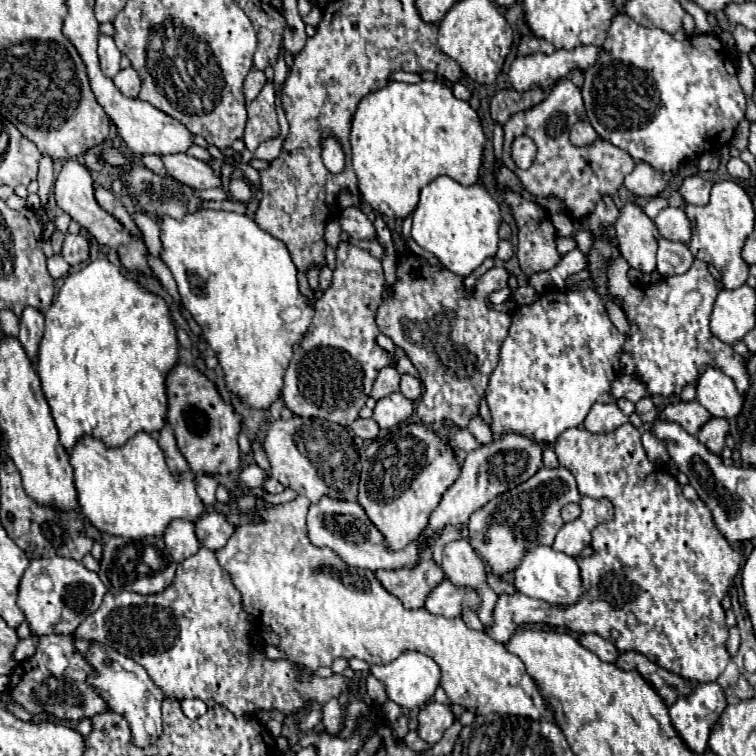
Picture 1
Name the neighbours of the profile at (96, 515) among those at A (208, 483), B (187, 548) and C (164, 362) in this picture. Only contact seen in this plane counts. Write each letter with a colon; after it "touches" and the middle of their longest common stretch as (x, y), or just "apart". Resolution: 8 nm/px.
A: touches (197, 494)
B: touches (176, 519)
C: touches (106, 443)

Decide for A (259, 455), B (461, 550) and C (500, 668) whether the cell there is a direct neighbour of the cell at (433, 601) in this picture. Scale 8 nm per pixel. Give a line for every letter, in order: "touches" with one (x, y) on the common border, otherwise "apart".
A: apart
B: touches (469, 587)
C: touches (441, 615)

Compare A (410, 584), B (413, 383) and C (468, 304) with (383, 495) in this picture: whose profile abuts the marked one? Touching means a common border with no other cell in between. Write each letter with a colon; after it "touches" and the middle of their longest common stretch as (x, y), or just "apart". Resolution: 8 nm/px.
A: apart
B: apart
C: touches (428, 425)

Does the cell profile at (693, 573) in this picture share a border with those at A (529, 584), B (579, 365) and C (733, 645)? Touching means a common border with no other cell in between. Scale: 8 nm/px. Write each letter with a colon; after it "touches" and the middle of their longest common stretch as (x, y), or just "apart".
A: touches (559, 604)
B: touches (563, 431)
C: touches (726, 644)

